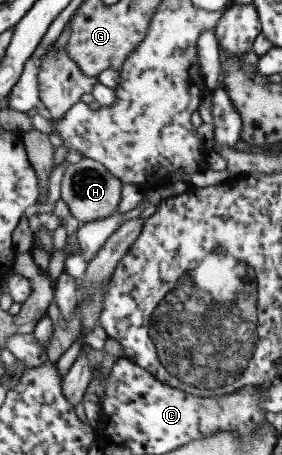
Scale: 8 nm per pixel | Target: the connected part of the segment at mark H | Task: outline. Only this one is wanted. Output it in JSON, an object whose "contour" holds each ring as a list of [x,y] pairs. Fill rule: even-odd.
{"contour":[[[83,157],[77,163],[69,164],[61,181],[61,198],[69,205],[73,218],[81,223],[111,216],[121,203],[123,183],[114,177],[103,164]]]}

